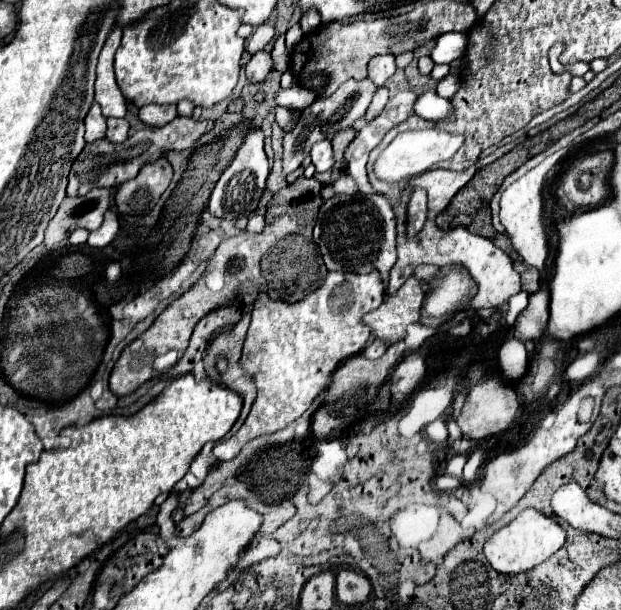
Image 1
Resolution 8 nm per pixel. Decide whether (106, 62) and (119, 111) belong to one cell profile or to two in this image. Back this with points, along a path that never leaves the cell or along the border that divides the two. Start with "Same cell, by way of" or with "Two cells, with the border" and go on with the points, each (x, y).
Same cell, by way of (112, 87)

